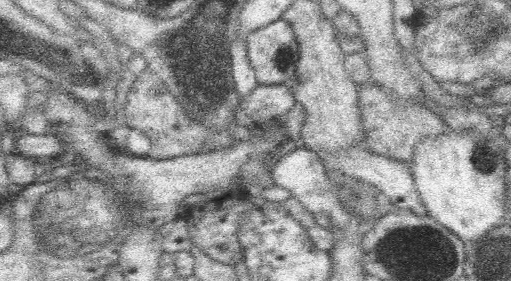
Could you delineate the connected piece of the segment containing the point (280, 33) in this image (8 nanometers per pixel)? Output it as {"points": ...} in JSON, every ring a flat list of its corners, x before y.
{"points":[[281,17,258,28,246,38,247,56,254,68,257,80,262,85,278,85,295,74,299,56,299,45,293,27]]}

